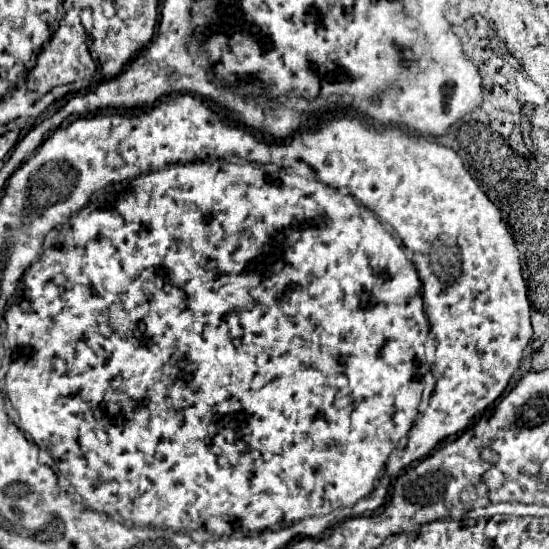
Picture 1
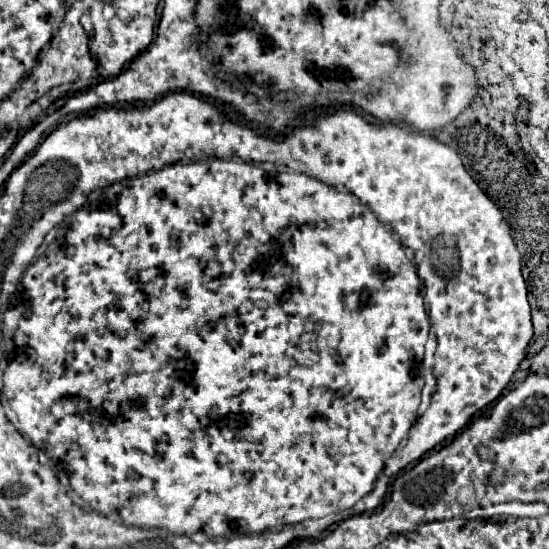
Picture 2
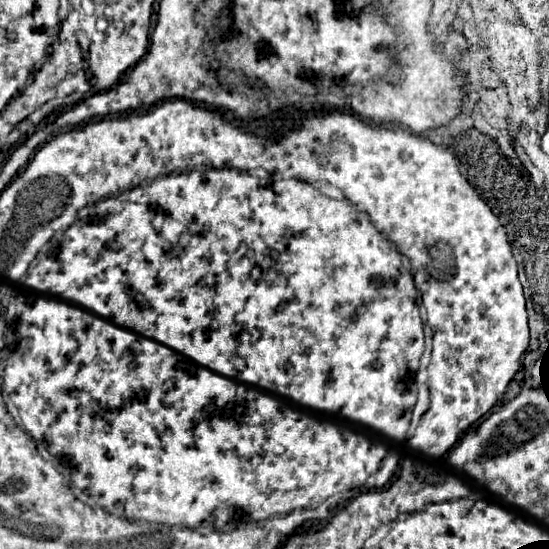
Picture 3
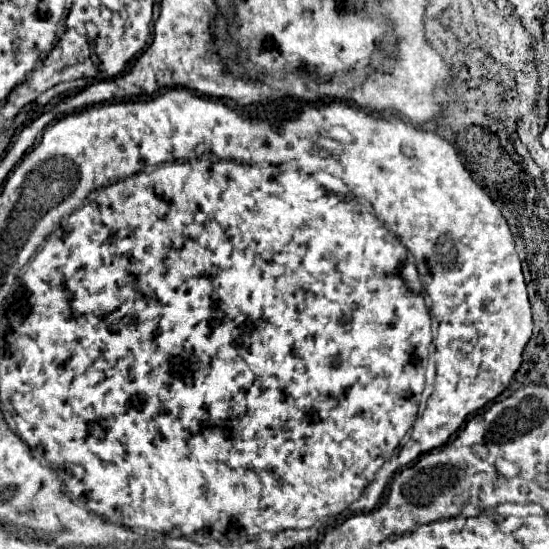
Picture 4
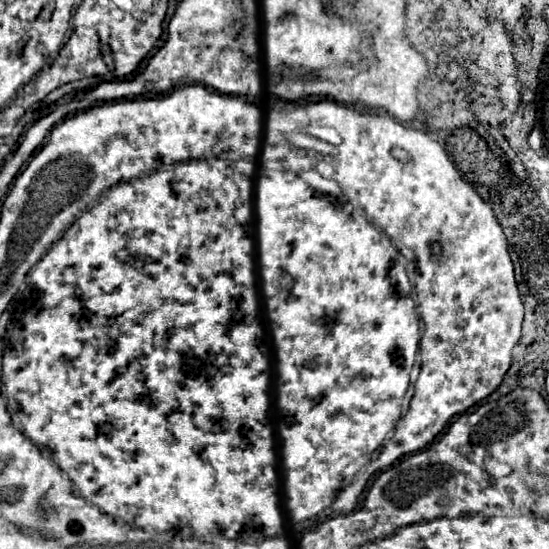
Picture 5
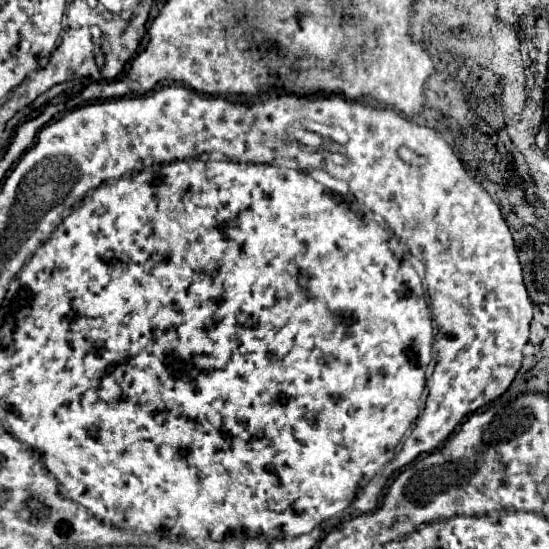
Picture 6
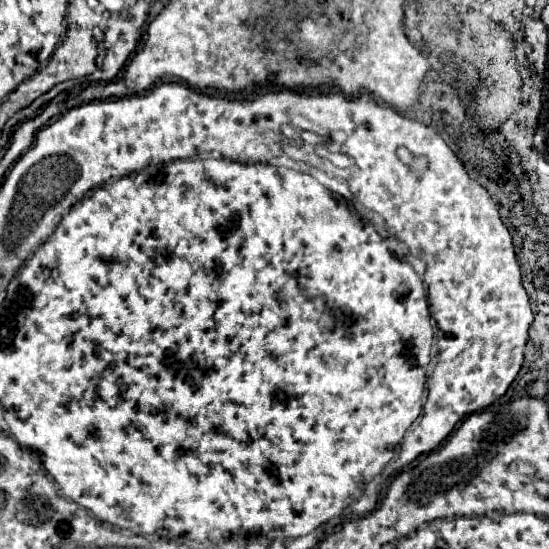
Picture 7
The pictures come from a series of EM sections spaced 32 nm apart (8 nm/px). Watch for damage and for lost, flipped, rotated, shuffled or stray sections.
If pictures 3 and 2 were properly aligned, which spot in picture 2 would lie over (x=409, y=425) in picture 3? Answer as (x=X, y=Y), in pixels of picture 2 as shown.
(x=418, y=405)

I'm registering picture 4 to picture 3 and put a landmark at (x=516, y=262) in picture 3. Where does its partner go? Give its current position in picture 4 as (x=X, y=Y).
(x=519, y=256)

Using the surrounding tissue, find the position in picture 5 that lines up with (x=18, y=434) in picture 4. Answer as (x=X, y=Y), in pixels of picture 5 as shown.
(x=27, y=433)

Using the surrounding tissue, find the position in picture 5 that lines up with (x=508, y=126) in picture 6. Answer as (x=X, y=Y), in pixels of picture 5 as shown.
(x=497, y=127)

